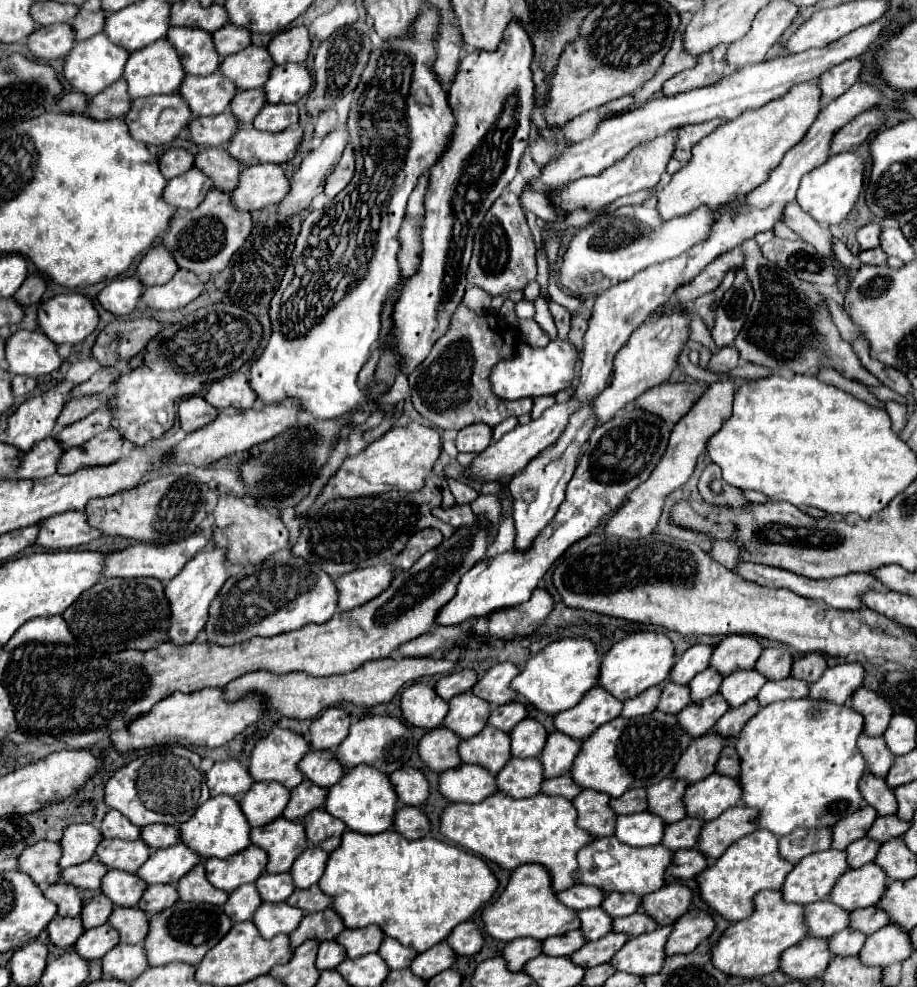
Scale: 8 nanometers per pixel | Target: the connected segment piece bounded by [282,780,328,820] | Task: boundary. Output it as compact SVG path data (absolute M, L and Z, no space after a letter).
M304 780L300 786L292 790L292 798L282 816L288 820L298 820L298 818L302 820L308 812L324 806L326 794L328 794L326 788L314 786L310 780Z

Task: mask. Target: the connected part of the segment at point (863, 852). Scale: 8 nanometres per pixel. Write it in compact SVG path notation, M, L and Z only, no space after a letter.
M860 838L858 842L850 844L846 848L850 868L860 868L860 866L872 862L876 858L876 854L878 854L878 848L880 848L880 844L870 840L870 838Z

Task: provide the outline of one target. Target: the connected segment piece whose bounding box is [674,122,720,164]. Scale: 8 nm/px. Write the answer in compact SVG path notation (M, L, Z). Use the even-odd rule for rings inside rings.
M704 122L704 124L694 124L694 126L682 126L678 130L678 140L676 140L676 150L674 158L686 164L690 160L690 150L694 144L698 144L704 136L714 132L720 122Z

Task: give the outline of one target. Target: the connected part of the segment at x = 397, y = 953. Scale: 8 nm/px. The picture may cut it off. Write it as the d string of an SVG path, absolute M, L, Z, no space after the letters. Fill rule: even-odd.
M386 938L378 950L378 954L386 960L386 964L392 968L392 970L402 970L402 968L408 968L414 958L416 958L416 950L408 948L408 946L402 946L398 940L394 938Z

